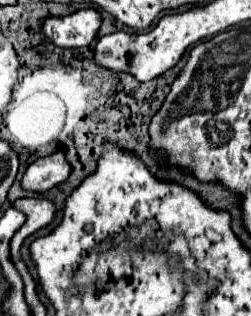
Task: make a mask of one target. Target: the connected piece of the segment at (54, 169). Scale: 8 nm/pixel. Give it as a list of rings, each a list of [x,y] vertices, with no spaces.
[[[57,152],[53,156],[47,158],[39,158],[35,160],[23,174],[23,188],[31,190],[31,192],[47,192],[53,186],[65,182],[71,174],[71,166],[65,160],[65,154]]]

